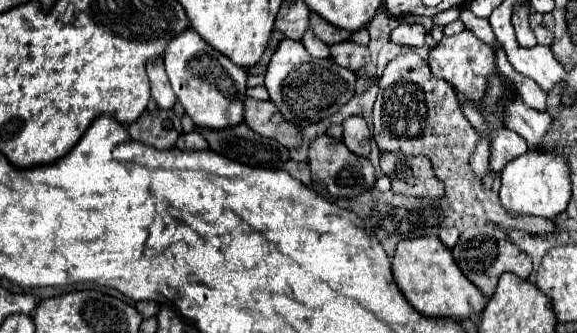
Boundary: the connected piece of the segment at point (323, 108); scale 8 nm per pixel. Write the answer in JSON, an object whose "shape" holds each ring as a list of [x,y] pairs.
{"shape":[[[283,39],[267,67],[265,87],[269,89],[271,101],[279,107],[285,119],[291,119],[291,123],[299,127],[307,127],[331,117],[355,95],[355,73],[337,65],[335,61],[311,57],[299,41]]]}

